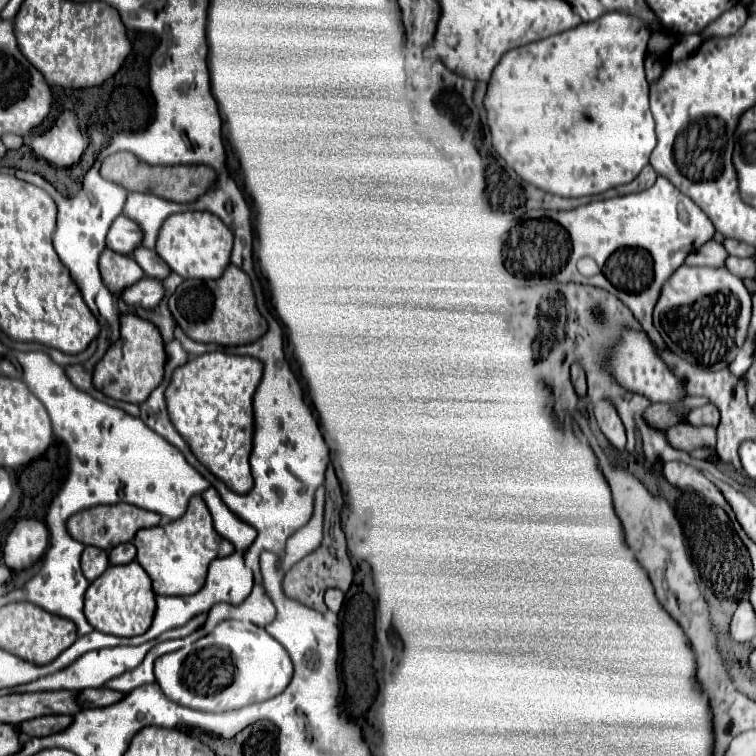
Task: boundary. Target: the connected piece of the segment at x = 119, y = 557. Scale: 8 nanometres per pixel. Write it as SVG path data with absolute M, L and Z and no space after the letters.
M126 542L126 544L120 544L114 550L110 550L108 560L110 560L110 564L116 566L116 564L128 564L128 562L132 562L134 556L136 556L134 544L132 542Z

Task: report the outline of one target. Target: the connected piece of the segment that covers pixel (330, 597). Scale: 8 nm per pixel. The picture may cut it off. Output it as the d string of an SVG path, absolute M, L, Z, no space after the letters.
M328 590L326 592L326 596L324 596L324 602L326 602L326 606L328 606L328 610L332 610L332 612L338 612L340 608L342 608L342 602L344 602L344 594L340 592L340 590Z

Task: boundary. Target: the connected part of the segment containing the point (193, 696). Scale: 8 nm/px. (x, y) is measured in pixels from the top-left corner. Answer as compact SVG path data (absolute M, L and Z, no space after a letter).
M224 620L212 634L164 654L154 662L162 692L176 704L202 712L228 712L278 696L292 680L294 666L286 648L252 622Z

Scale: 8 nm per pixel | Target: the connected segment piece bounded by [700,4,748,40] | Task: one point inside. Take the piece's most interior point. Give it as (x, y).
(731, 20)

